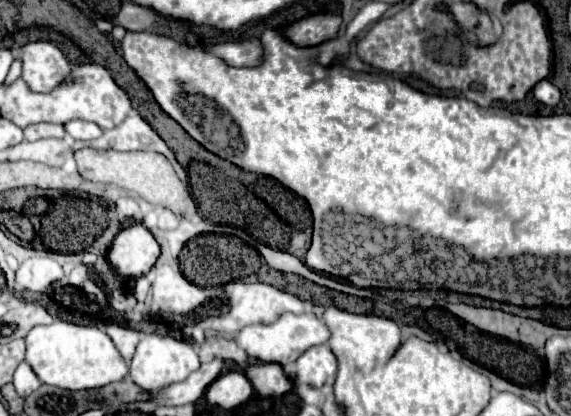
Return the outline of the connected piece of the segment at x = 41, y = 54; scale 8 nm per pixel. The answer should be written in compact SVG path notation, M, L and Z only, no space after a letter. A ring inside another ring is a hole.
M50 42L22 46L22 78L32 92L50 92L62 80L70 78L70 62Z

